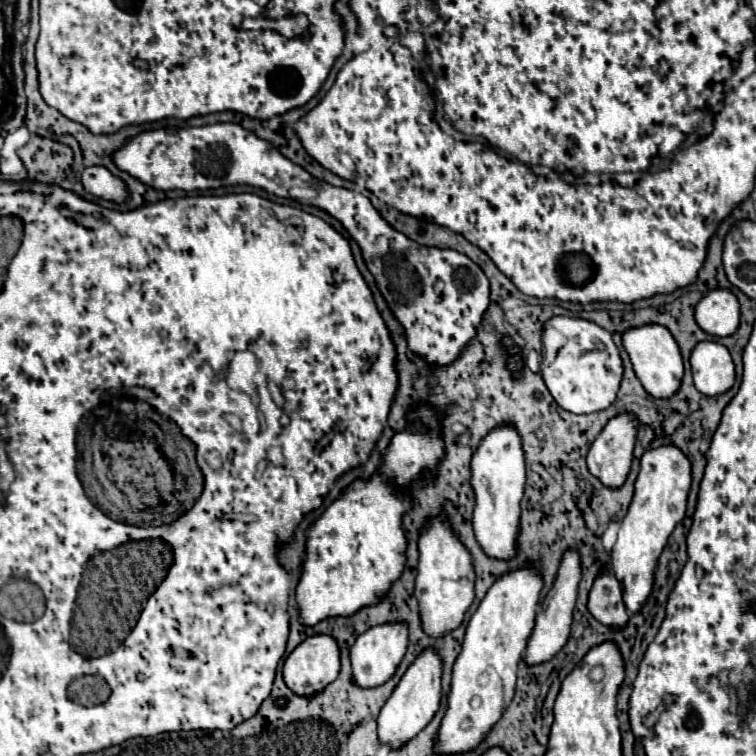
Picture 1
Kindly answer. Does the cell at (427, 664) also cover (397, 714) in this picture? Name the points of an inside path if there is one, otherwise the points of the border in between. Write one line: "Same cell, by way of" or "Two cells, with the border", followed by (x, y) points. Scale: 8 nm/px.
Same cell, by way of (400, 714)

